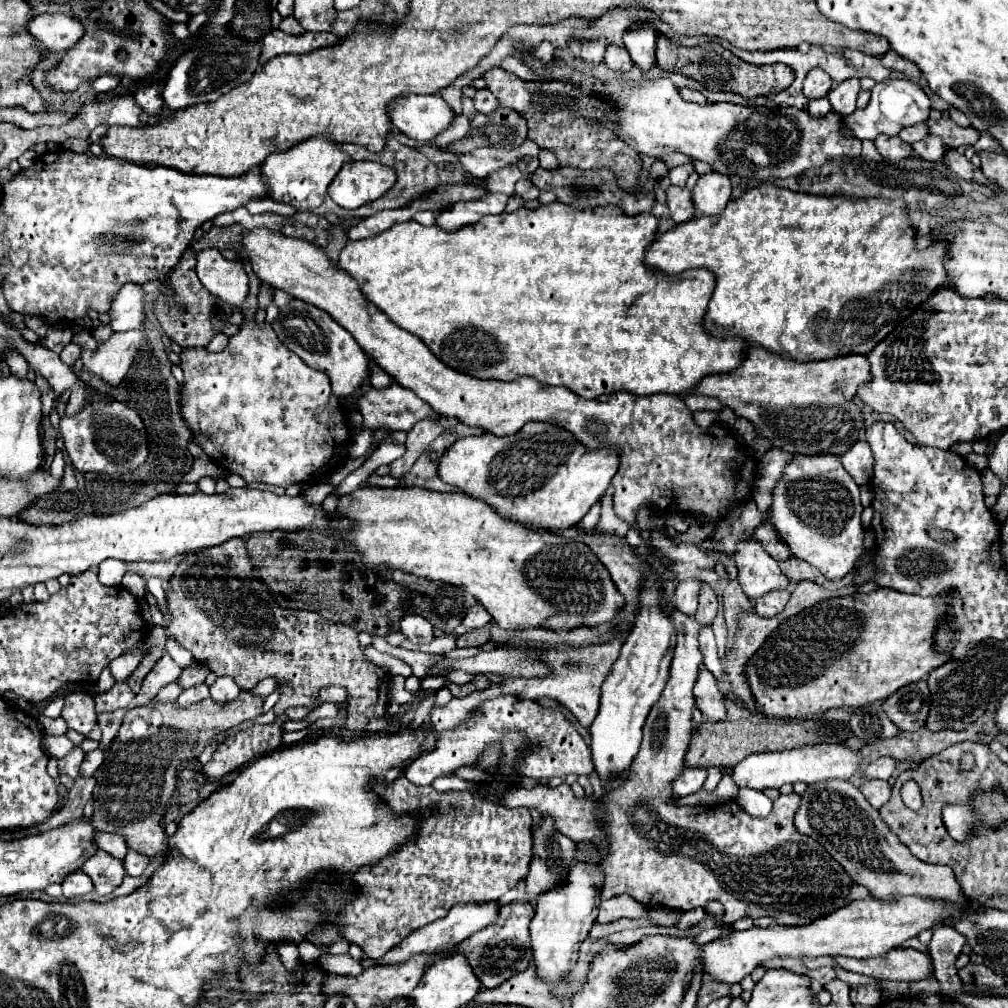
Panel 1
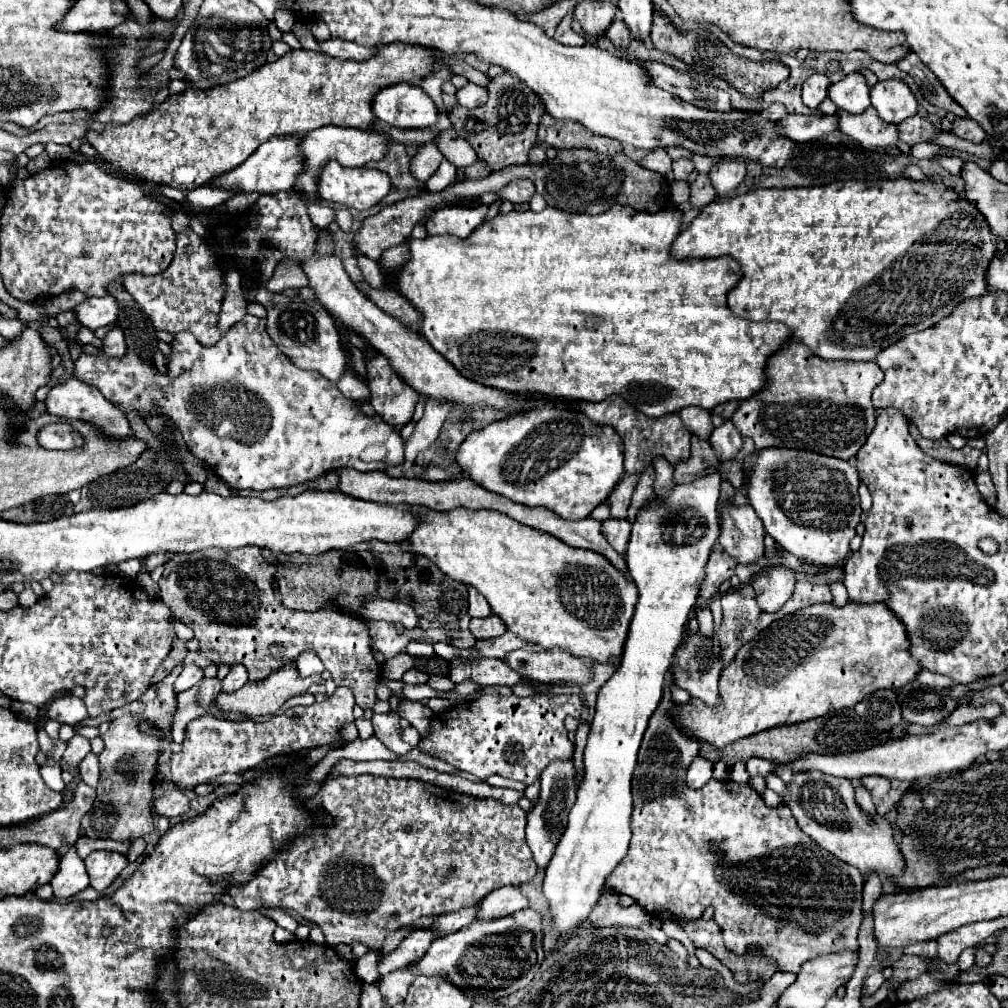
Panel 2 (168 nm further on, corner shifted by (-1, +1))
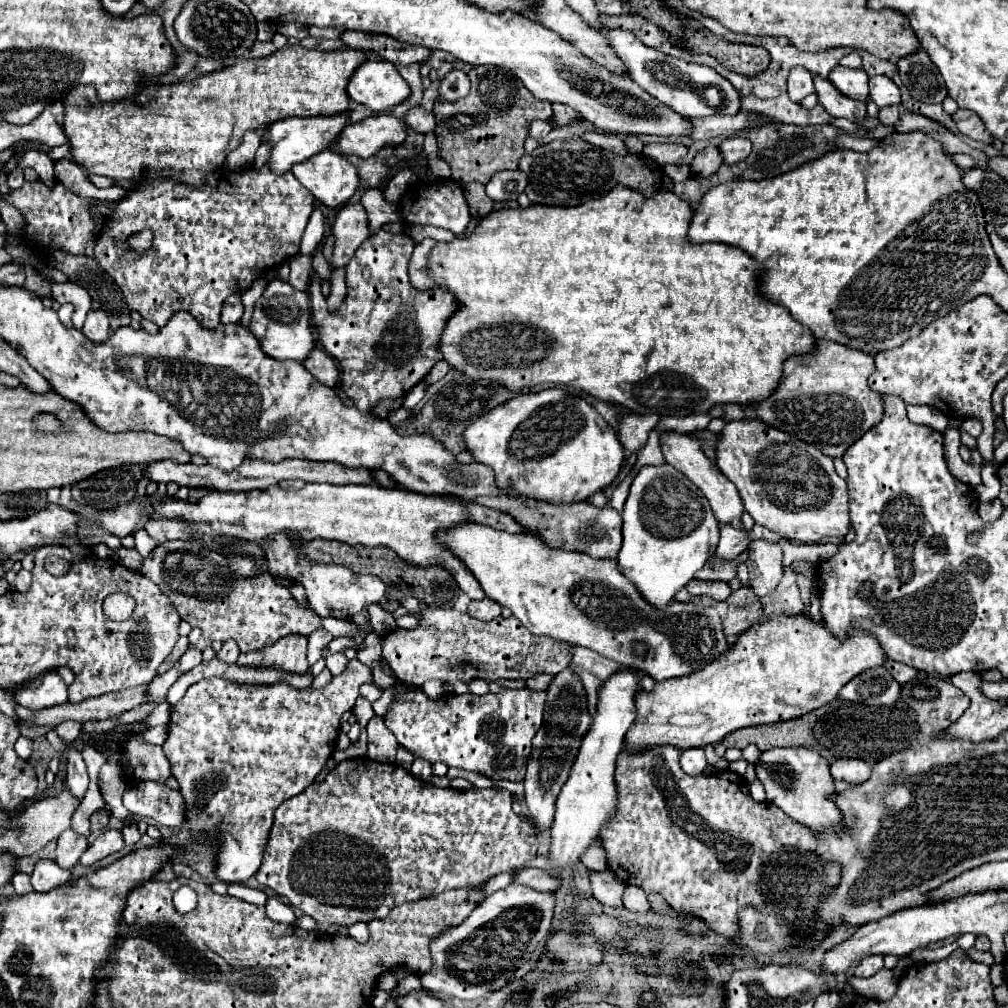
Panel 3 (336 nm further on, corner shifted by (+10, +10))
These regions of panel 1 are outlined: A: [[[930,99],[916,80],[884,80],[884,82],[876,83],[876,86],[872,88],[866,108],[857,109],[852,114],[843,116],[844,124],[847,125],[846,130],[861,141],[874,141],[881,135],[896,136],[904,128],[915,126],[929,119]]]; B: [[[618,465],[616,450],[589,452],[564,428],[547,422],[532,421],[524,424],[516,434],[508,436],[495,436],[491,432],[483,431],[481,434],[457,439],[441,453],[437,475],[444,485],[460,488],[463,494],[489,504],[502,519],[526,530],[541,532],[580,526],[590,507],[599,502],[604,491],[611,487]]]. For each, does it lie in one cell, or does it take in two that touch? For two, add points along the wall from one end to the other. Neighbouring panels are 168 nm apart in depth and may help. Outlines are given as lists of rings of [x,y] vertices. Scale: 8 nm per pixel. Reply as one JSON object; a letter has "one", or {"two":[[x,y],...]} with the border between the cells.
{"A":"one","B":"one"}

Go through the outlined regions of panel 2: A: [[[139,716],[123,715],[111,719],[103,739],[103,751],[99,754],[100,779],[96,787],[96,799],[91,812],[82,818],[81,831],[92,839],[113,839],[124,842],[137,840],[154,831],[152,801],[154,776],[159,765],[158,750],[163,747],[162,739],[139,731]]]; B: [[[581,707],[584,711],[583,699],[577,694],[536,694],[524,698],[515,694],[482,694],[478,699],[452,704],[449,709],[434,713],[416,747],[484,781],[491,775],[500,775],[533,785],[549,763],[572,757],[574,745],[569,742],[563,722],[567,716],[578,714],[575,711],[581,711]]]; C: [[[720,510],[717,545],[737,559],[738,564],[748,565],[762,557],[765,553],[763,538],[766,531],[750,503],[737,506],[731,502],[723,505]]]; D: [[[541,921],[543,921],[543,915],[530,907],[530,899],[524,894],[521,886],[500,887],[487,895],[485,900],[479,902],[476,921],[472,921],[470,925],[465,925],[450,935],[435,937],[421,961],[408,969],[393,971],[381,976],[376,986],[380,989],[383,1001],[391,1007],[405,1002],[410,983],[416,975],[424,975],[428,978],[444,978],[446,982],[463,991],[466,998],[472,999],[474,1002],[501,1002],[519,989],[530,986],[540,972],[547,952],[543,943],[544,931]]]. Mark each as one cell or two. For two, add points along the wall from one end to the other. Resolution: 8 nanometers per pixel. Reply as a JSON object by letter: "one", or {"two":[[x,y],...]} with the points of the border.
{"A":"one","B":"one","C":"one","D":{"two":[[529,906],[498,918],[477,920]]}}

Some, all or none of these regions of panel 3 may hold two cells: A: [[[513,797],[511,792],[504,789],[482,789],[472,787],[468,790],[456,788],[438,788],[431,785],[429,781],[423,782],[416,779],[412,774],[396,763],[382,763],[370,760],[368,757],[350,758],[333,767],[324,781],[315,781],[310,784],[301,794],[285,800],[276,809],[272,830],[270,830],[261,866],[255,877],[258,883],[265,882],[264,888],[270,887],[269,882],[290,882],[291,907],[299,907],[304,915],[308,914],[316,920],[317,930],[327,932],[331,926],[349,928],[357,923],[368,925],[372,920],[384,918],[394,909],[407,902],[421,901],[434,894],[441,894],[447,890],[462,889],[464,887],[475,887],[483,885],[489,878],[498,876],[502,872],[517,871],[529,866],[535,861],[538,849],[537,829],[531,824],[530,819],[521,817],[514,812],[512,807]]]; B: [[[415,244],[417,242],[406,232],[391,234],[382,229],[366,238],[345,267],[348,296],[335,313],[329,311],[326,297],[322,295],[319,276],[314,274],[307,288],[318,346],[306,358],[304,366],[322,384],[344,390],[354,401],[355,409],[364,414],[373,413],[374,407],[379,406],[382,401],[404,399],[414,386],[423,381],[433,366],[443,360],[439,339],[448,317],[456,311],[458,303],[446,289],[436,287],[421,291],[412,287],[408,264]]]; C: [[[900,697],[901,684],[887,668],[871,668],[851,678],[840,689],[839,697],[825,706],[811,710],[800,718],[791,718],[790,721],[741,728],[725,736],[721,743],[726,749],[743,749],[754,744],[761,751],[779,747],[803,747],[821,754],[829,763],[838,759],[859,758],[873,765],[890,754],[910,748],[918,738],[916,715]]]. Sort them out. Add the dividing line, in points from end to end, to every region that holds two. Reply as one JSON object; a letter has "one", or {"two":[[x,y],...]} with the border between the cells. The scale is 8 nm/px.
{"A":"one","B":{"two":[[318,346],[320,345],[334,359],[338,366],[340,371],[338,387]]},"C":{"two":[[839,697],[870,706],[889,705],[899,700]]}}

